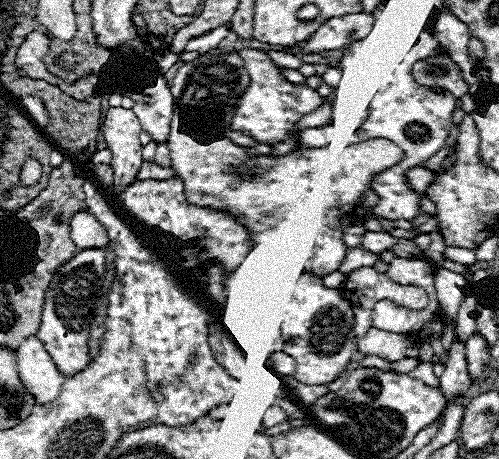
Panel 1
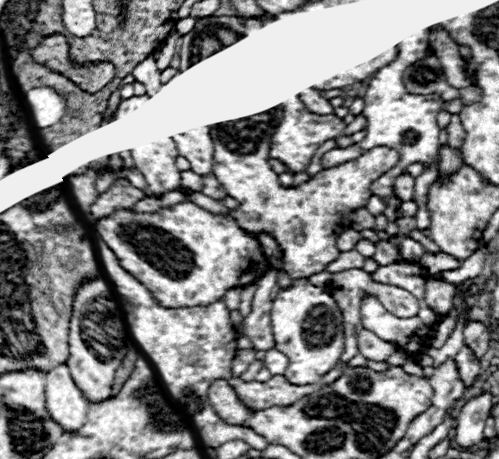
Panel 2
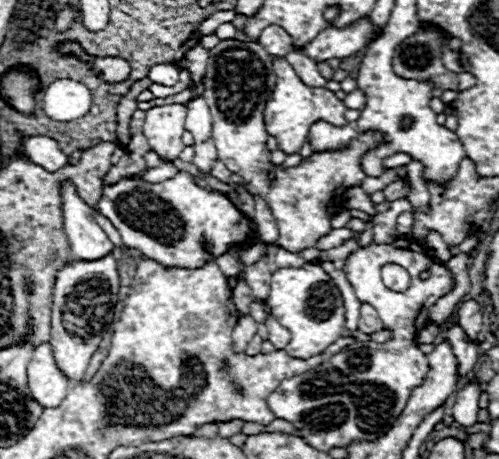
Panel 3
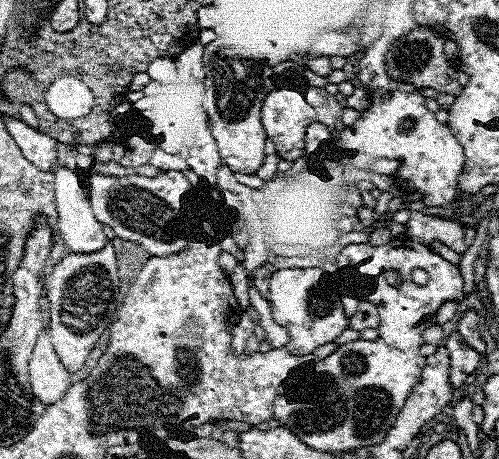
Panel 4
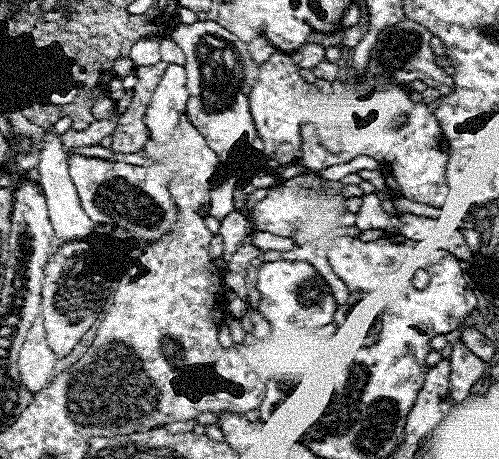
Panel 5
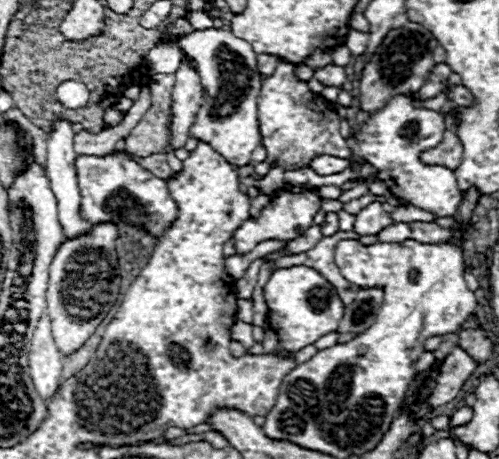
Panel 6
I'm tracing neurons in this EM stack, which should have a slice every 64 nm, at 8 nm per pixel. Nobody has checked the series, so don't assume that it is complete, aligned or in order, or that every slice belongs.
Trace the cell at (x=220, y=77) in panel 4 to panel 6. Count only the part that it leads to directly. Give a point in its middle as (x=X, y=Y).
(x=228, y=68)

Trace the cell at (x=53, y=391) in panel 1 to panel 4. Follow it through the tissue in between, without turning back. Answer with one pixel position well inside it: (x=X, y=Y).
(x=49, y=380)

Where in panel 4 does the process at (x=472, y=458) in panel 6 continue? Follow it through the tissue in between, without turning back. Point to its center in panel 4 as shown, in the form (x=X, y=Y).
(x=463, y=412)

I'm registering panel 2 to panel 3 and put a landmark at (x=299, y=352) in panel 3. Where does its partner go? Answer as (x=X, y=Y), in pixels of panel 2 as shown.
(x=295, y=376)

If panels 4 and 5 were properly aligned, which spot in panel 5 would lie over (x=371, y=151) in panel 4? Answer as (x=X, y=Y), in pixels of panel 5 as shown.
(x=364, y=146)

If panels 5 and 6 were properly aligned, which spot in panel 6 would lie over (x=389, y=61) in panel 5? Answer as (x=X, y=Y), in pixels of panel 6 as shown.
(x=397, y=67)

